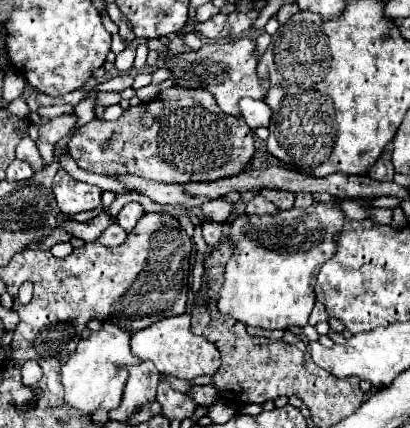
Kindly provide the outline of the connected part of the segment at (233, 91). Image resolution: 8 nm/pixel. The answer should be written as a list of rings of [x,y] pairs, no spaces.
[[[240,38],[236,42],[208,42],[200,50],[192,50],[190,54],[178,52],[168,54],[164,60],[164,66],[172,72],[172,82],[178,88],[204,88],[208,90],[224,114],[240,116],[238,100],[244,96],[250,98],[264,98],[264,92],[268,90],[268,84],[258,78],[256,64],[258,60],[252,56],[254,40]]]

